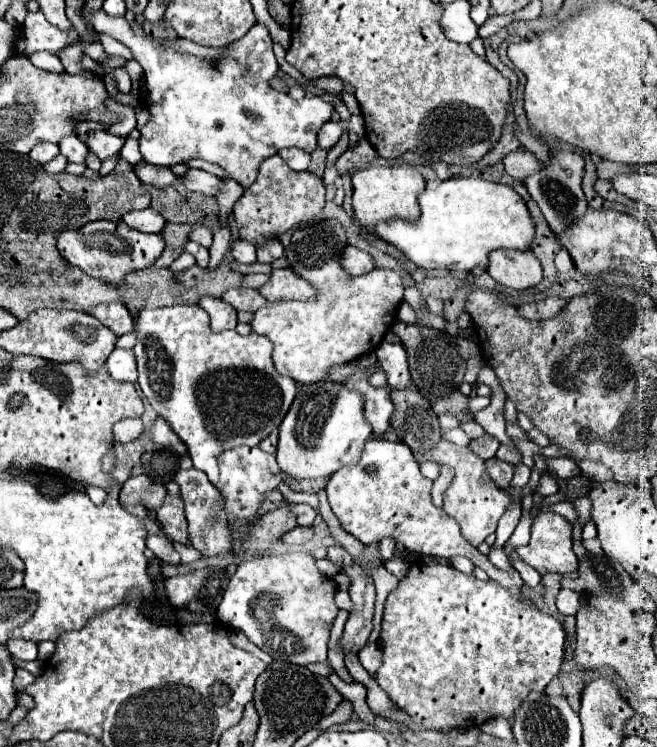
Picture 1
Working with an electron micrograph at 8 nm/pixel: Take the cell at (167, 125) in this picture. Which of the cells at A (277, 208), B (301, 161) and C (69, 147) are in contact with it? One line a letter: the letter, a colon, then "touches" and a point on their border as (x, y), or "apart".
A: touches (258, 169)
B: touches (294, 146)
C: apart

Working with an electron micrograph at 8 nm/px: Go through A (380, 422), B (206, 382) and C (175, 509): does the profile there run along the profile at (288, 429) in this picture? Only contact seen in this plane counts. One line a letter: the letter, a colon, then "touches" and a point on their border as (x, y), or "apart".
A: touches (363, 407)
B: touches (289, 407)
C: apart

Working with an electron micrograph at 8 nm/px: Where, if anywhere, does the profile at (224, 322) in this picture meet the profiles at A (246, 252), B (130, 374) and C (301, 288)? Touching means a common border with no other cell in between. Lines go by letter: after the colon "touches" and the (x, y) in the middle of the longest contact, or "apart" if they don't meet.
A: apart
B: apart
C: apart

